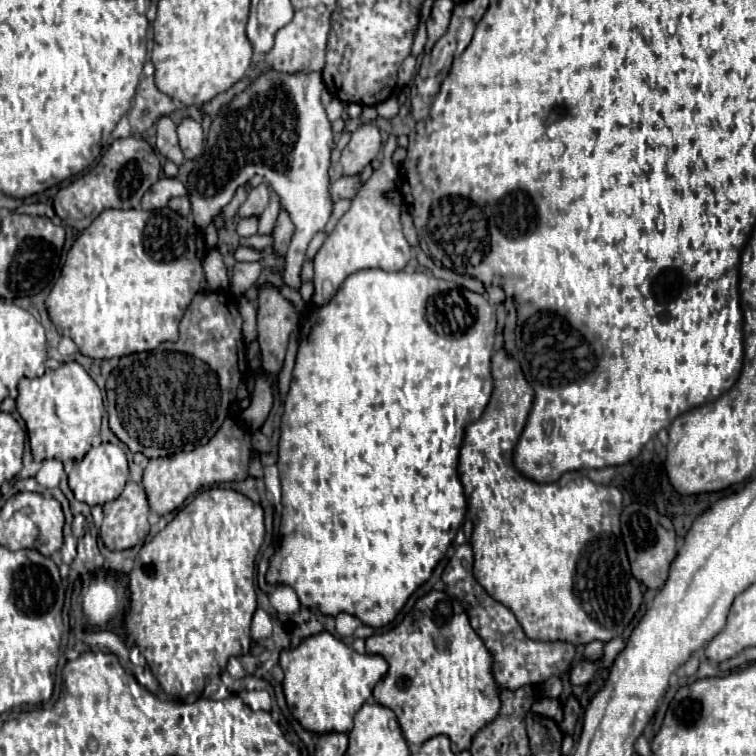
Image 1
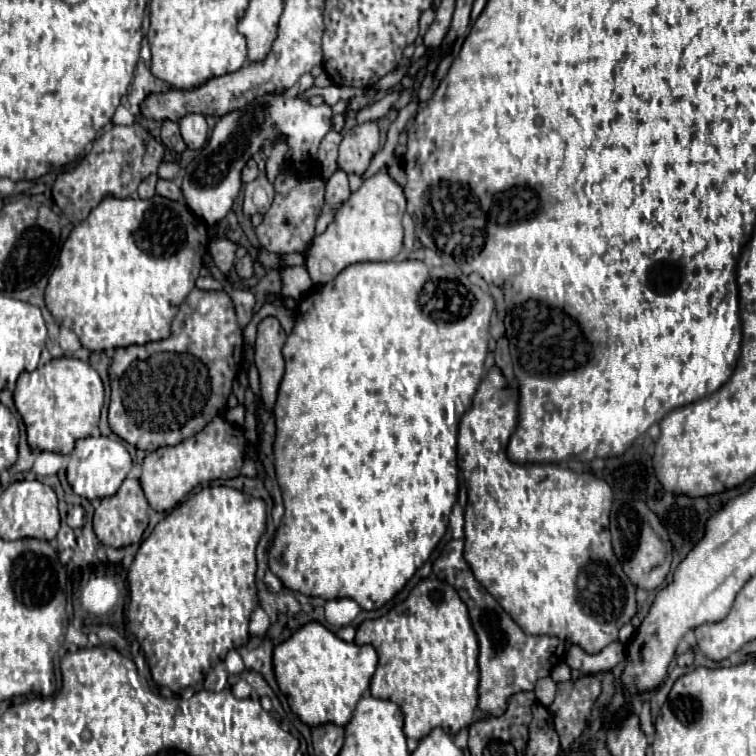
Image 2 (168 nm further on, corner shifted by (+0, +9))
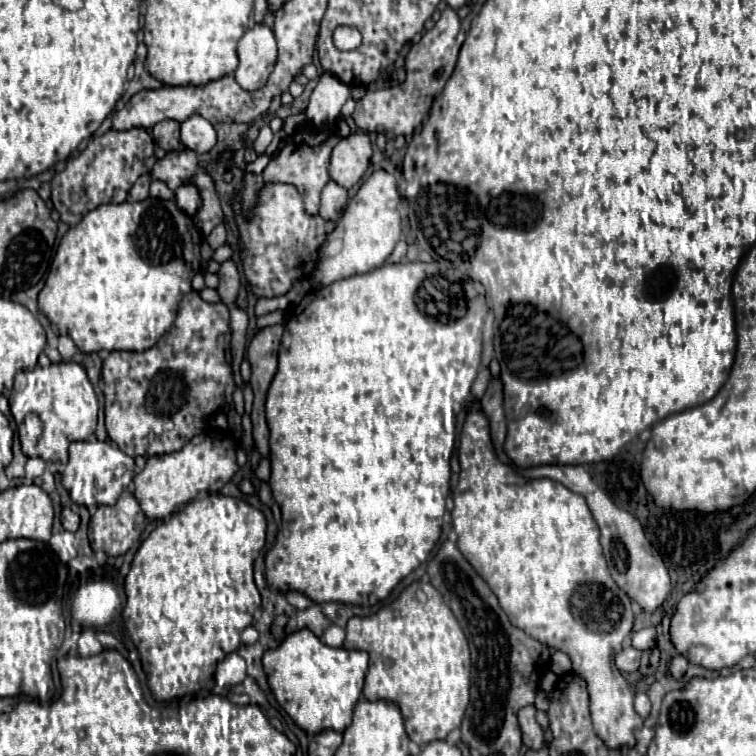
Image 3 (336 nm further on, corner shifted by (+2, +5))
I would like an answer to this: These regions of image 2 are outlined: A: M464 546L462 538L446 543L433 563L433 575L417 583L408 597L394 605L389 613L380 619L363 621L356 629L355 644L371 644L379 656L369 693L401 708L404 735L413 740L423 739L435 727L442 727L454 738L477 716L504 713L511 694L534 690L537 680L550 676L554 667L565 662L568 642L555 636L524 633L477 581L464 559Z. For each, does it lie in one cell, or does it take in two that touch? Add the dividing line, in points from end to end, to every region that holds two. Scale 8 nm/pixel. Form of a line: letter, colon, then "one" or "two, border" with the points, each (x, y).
A: two, border (433, 575), (446, 582), (456, 592), (467, 609), (478, 640), (477, 715)

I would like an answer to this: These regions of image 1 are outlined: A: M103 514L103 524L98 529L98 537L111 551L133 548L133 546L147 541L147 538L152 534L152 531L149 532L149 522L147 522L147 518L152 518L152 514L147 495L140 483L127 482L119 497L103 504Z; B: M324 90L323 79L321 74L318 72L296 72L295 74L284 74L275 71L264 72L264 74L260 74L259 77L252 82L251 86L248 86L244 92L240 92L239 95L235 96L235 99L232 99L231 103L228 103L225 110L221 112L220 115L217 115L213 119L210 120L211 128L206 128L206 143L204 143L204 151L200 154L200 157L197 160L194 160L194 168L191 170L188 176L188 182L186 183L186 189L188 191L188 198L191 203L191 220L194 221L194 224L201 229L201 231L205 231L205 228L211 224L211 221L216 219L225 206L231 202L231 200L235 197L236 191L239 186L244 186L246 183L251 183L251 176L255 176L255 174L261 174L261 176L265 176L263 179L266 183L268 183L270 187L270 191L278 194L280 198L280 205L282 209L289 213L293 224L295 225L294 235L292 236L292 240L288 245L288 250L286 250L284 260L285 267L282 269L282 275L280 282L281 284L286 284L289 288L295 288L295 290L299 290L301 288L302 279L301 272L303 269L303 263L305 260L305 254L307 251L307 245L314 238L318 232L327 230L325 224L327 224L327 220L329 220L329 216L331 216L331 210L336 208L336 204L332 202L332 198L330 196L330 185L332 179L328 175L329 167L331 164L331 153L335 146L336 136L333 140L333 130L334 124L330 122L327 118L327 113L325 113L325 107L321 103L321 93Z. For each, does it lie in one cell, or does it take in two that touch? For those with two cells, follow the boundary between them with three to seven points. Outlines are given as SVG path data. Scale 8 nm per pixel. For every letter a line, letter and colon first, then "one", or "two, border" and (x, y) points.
A: one
B: one

